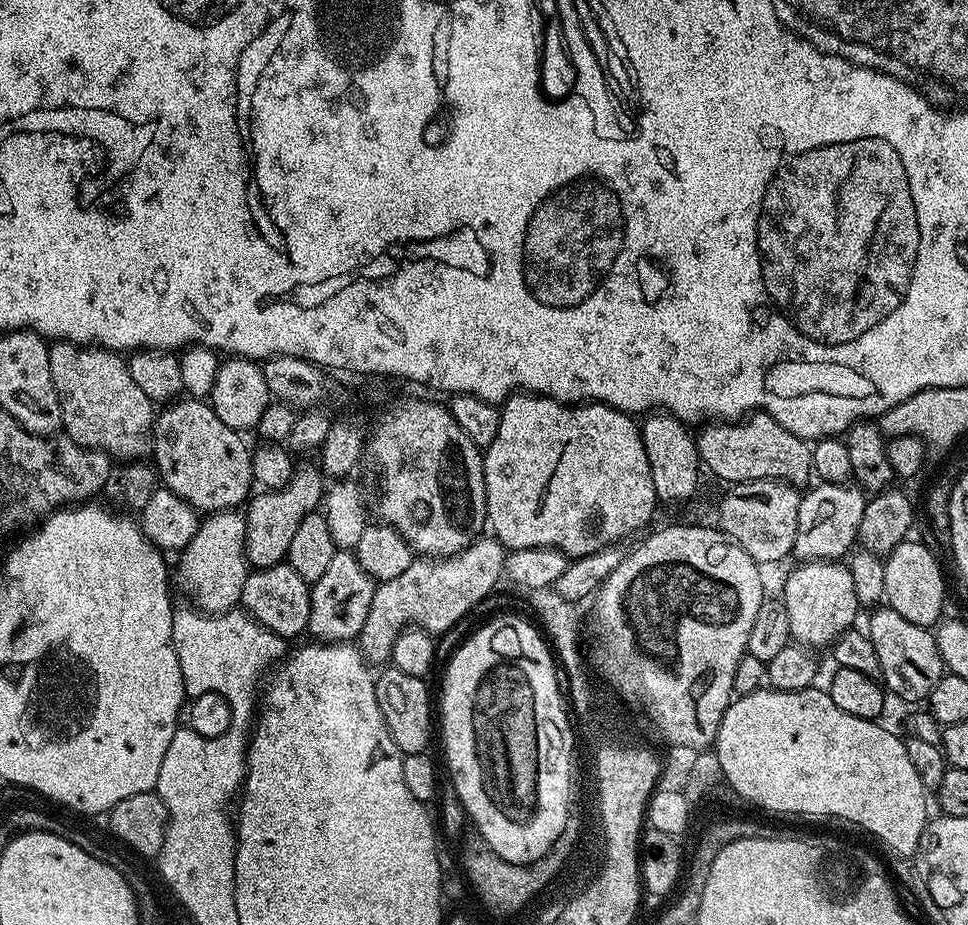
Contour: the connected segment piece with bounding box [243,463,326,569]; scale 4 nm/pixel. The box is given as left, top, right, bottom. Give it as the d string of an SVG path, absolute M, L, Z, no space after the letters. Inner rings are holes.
M315 463L312 464L304 464L301 468L299 465L293 471L285 488L257 491L247 501L248 512L243 513L246 524L244 554L253 569L285 563L290 550L290 541L298 531L298 526L302 526L302 518L306 518L321 507L326 491L326 477Z

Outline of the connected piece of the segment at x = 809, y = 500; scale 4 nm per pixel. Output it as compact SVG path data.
M817 483L817 488L809 487L801 495L798 510L798 534L794 538L792 551L800 562L809 560L839 561L853 551L862 526L862 510L866 510L868 500L865 493L855 483Z

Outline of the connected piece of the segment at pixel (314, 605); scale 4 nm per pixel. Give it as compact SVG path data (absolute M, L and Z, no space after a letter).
M338 550L334 558L330 558L330 566L322 573L322 578L311 585L307 635L316 642L355 641L366 622L366 614L370 614L370 602L374 602L376 585L377 581L362 570L355 551Z

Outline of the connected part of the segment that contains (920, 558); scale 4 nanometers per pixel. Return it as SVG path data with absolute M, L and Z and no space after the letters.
M906 538L884 560L886 582L884 600L887 607L898 610L902 618L914 622L914 626L932 628L941 623L944 612L944 572L936 556L924 544Z

